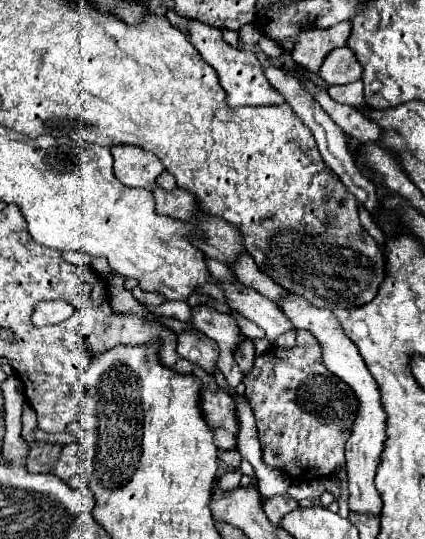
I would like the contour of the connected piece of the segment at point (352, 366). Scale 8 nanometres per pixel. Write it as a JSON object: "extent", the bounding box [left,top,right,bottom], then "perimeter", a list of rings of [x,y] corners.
{"extent":[280,294,386,518],"perimeter":[[[290,294],[290,296],[282,298],[280,308],[284,310],[284,314],[292,320],[292,324],[298,330],[302,330],[302,328],[310,330],[318,338],[318,342],[322,346],[322,358],[324,358],[326,368],[330,372],[334,372],[340,380],[344,380],[354,390],[354,394],[356,394],[356,398],[360,402],[358,418],[356,418],[356,422],[352,426],[352,436],[346,442],[346,452],[348,452],[348,456],[346,456],[346,474],[348,474],[348,490],[350,490],[348,506],[350,506],[350,512],[378,514],[378,518],[380,518],[380,514],[382,514],[382,498],[380,498],[380,494],[376,490],[374,474],[376,474],[380,452],[382,452],[384,440],[386,440],[386,434],[384,434],[386,412],[384,412],[384,408],[380,404],[380,392],[378,392],[376,380],[368,372],[358,348],[354,346],[354,342],[344,334],[340,322],[332,314],[332,310],[316,308],[298,294]]]}

